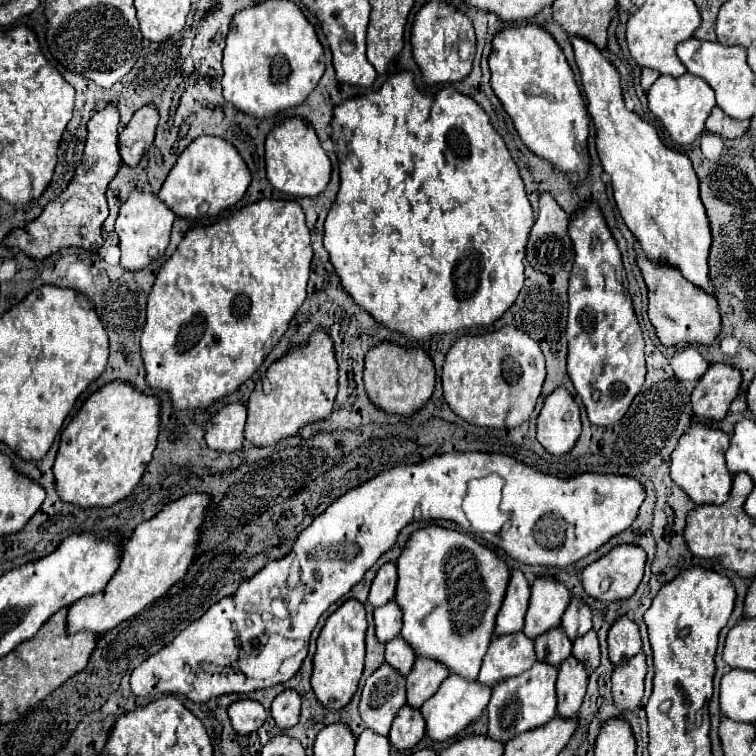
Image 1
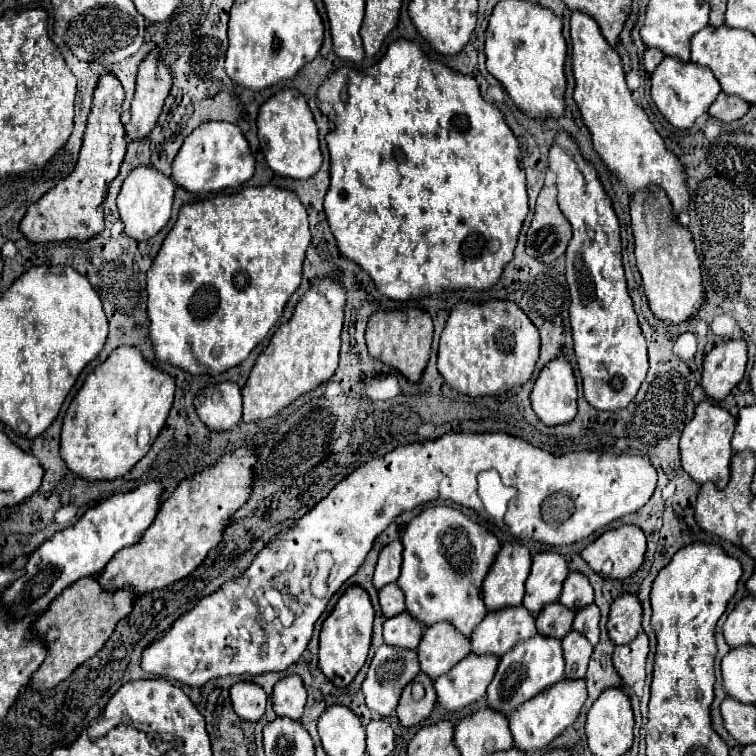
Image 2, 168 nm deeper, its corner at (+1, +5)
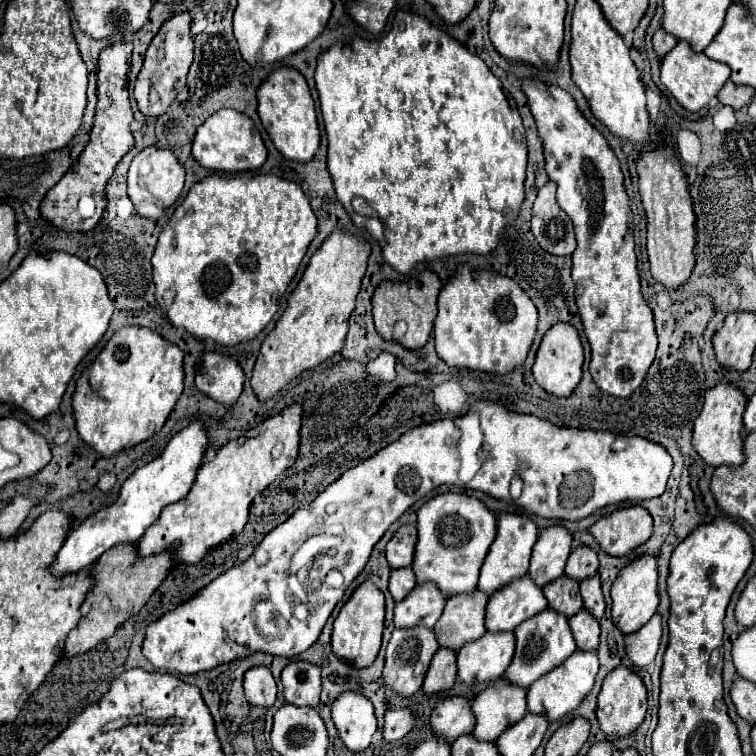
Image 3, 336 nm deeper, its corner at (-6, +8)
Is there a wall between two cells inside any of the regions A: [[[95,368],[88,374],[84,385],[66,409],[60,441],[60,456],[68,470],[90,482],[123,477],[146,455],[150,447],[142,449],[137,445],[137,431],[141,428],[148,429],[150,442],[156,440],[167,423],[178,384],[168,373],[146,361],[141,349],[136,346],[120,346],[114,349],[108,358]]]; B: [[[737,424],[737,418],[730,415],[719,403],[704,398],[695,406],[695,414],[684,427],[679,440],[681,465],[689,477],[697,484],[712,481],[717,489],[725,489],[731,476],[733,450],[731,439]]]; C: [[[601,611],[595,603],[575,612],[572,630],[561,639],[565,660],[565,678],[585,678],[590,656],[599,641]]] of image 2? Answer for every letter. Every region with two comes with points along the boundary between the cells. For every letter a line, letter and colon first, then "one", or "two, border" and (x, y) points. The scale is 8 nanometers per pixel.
A: one
B: one
C: two, border (572, 630), (579, 632), (593, 646)

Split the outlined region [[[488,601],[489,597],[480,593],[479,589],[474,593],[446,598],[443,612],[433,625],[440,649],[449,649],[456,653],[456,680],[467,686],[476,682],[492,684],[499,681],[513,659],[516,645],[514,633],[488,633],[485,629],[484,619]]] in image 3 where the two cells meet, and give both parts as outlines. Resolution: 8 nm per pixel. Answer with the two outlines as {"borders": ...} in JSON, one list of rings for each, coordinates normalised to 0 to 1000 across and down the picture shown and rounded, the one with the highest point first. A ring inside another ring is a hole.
{"borders":[[[[630,779],[627,784],[590,791],[590,799],[573,836],[582,858],[607,860],[642,839],[642,808],[647,790]]],[[[642,835],[638,844],[630,849],[620,849],[603,864],[603,899],[610,905],[628,905],[630,902],[655,903],[664,896],[667,886],[676,878],[681,860],[680,837],[646,837]]]]}

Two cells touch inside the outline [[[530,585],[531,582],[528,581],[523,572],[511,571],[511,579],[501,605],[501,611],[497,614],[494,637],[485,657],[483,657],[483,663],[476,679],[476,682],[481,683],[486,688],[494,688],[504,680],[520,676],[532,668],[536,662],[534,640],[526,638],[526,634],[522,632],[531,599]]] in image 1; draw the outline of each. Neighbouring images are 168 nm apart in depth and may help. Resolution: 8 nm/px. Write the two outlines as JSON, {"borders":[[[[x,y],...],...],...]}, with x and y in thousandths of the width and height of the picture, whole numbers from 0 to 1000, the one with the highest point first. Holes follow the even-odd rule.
{"borders":[[[[676,755],[671,783],[657,812],[653,841],[668,841],[692,835],[694,813],[702,792],[702,770],[692,757]]],[[[692,836],[653,841],[639,869],[630,902],[653,910],[661,902],[688,894],[709,876],[706,847]]]]}

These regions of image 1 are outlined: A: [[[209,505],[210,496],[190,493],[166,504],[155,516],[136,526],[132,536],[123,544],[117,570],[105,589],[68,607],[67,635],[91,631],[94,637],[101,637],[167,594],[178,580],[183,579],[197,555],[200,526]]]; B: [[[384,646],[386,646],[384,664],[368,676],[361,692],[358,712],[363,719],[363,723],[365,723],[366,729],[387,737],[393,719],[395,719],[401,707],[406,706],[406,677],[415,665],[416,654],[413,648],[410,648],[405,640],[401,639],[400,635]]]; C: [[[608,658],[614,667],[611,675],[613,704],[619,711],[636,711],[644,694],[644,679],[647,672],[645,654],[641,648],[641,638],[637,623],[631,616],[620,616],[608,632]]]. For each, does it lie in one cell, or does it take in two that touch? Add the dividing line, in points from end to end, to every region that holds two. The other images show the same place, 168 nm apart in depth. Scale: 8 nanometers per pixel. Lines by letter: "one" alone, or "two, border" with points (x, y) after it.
A: one
B: two, border (384, 663), (390, 665), (405, 677)
C: two, border (641, 651), (627, 660), (614, 667)

